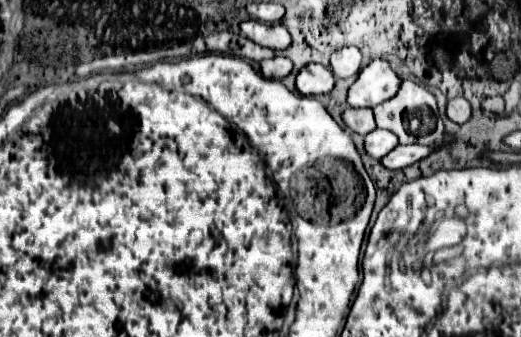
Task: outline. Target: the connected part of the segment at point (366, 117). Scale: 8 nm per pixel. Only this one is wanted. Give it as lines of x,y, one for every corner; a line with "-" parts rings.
347,108
341,114
343,124
349,132
357,132
357,134
367,134
375,128
375,118
373,118
373,110
371,108

